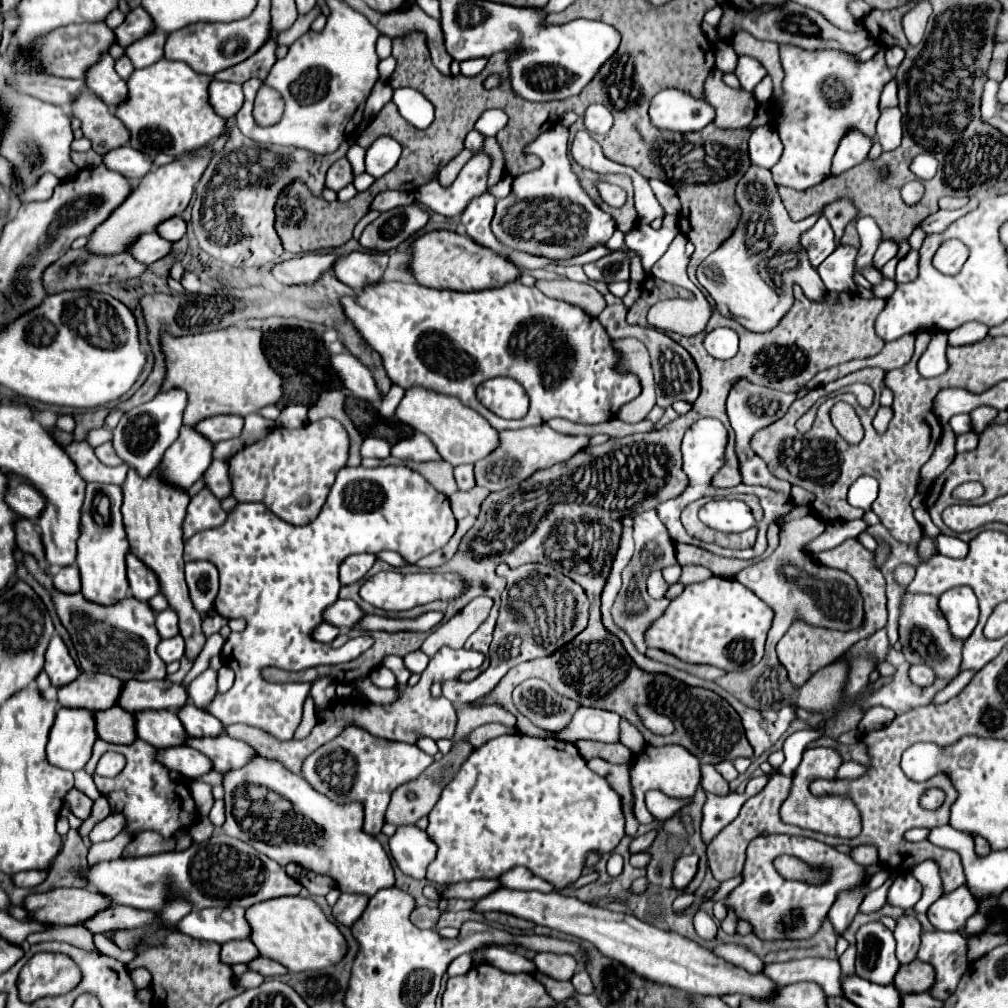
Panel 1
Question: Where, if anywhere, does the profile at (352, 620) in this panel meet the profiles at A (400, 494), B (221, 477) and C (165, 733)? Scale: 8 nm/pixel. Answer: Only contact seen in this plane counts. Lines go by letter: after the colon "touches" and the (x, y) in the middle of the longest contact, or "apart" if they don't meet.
A: touches (327, 608)
B: apart
C: apart

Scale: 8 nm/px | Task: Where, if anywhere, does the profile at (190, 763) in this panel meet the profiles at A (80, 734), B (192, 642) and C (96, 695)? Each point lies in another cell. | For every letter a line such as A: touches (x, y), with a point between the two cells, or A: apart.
A: apart
B: apart
C: apart

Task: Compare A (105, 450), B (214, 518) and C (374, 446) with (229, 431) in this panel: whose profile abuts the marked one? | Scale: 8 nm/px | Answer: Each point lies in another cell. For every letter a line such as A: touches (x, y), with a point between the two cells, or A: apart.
A: apart
B: apart
C: apart

